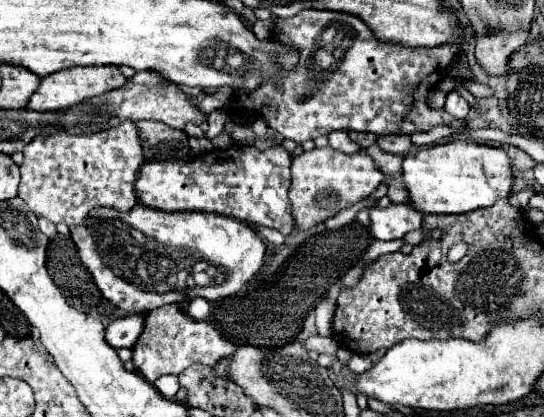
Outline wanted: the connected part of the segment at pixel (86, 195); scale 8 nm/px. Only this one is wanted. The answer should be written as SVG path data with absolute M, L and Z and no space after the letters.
M123 121L119 127L85 135L71 135L59 129L49 137L35 137L23 149L23 155L19 197L35 215L55 225L85 225L91 209L111 207L129 211L137 203L133 183L139 167L145 163L145 153L139 129L133 121Z

